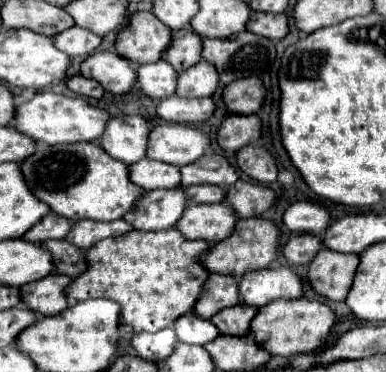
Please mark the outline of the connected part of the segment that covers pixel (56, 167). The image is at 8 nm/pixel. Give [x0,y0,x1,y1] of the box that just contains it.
[22,141,144,221]

